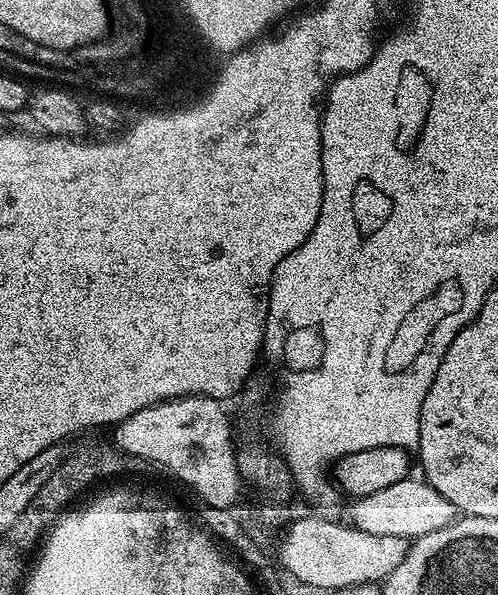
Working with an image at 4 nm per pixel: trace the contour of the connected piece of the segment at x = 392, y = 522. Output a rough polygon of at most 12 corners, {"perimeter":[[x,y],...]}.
{"perimeter":[[407,479],[349,502],[368,535],[423,537],[456,520],[426,480]]}

